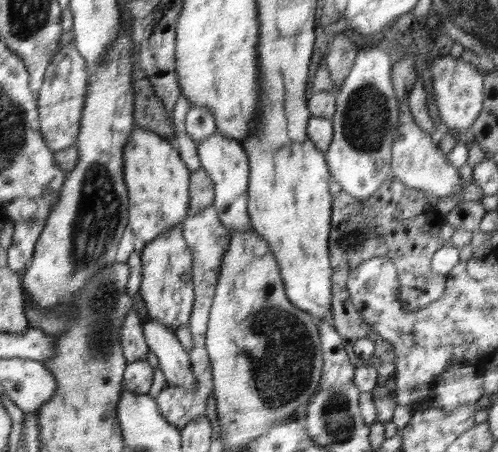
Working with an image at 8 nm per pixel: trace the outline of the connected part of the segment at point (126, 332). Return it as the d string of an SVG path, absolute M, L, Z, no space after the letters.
M130 310L124 315L119 340L127 364L147 360L149 347L145 342L142 320L136 311Z

